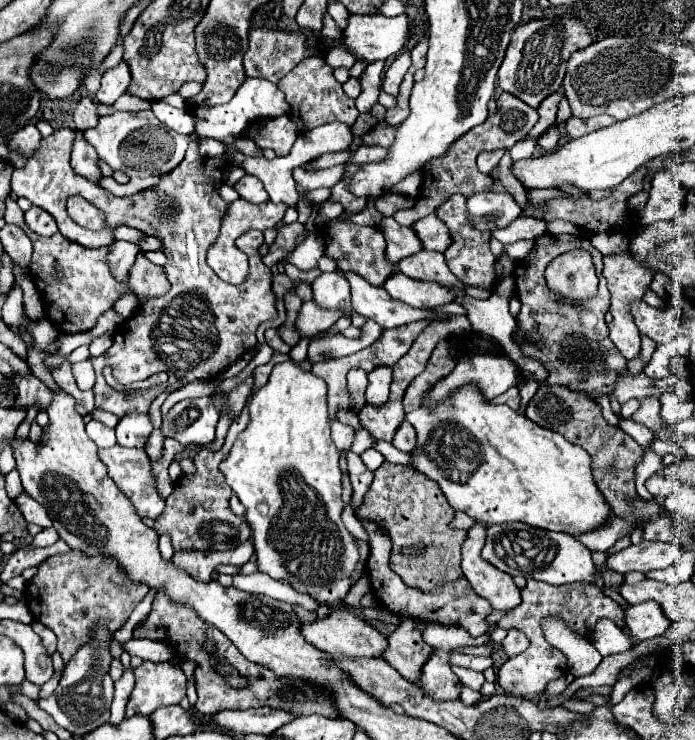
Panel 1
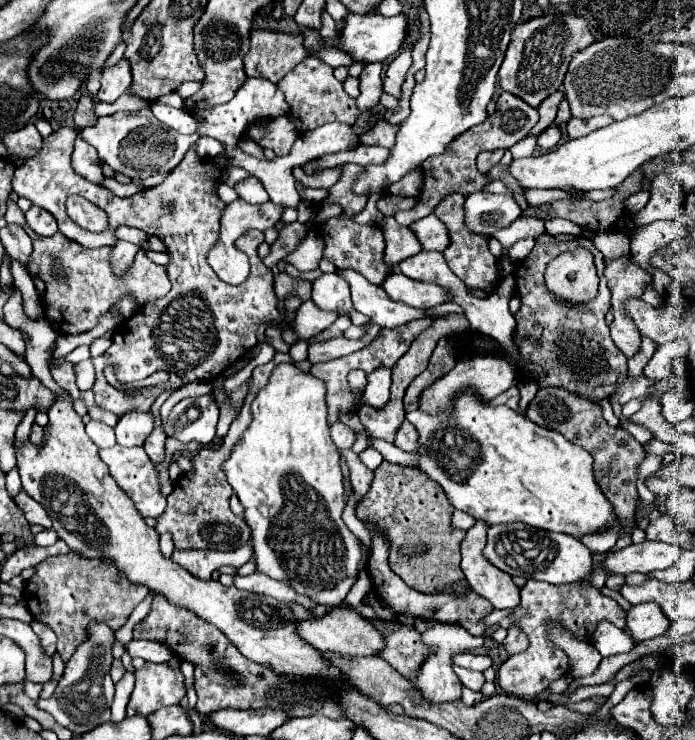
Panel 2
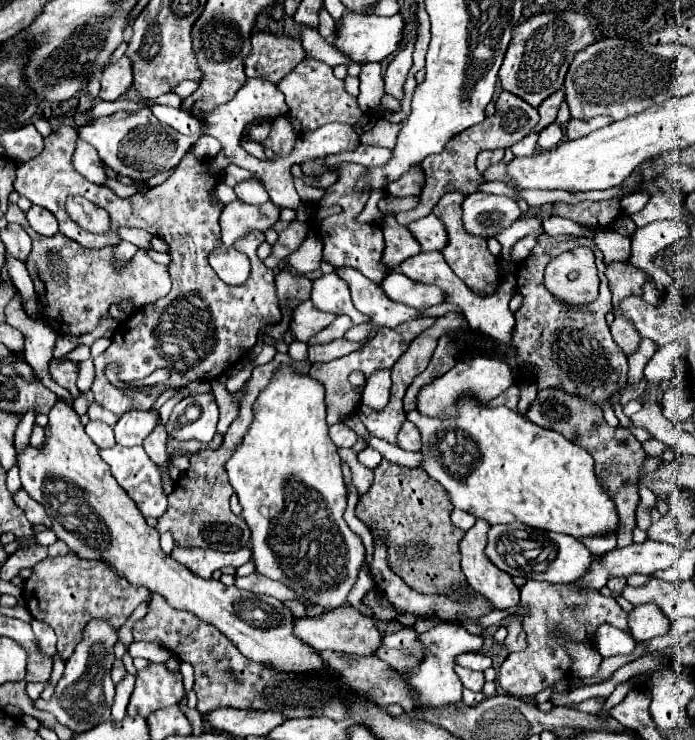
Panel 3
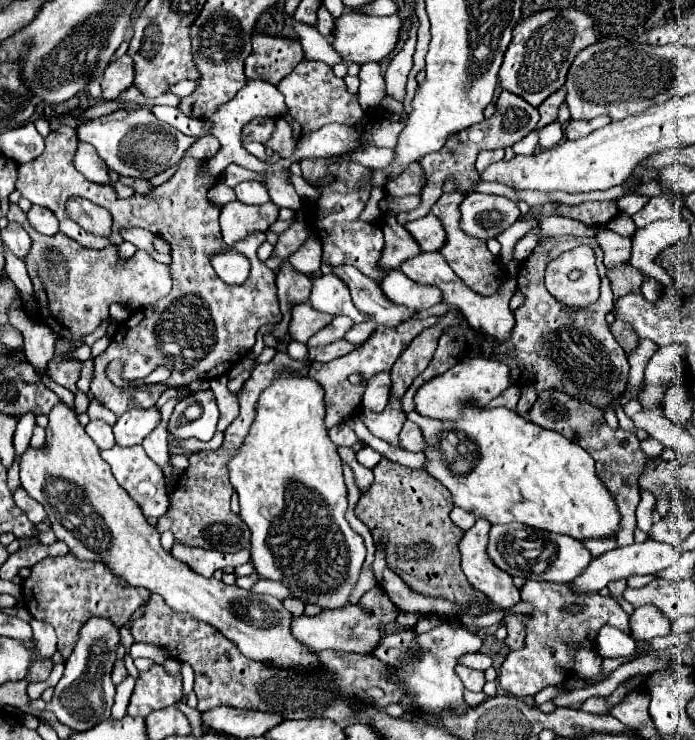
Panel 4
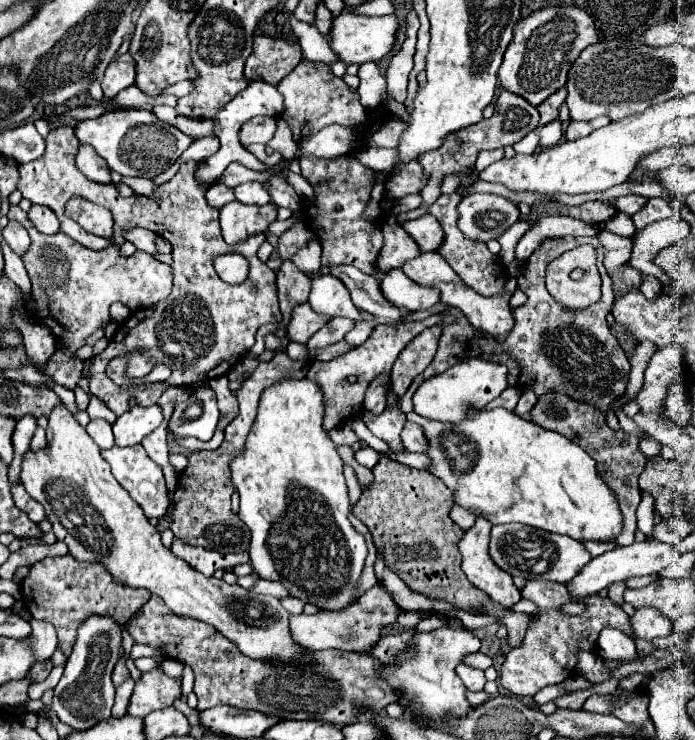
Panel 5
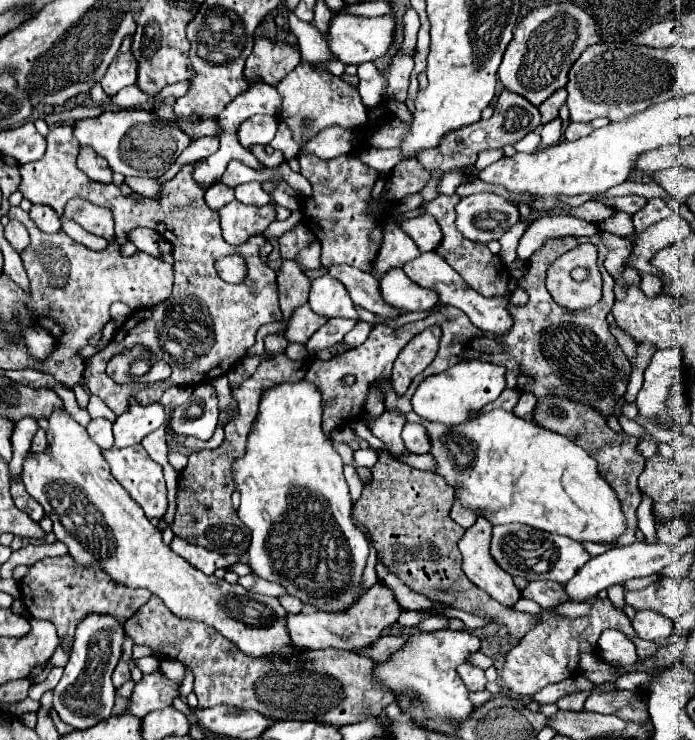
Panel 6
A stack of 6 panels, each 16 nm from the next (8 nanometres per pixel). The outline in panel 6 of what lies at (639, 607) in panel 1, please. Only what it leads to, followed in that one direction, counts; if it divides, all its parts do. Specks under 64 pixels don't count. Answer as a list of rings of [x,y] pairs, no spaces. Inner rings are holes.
[[[638,610],[636,616],[630,622],[632,622],[632,628],[634,628],[636,636],[642,638],[642,640],[666,638],[674,632],[672,620],[654,612],[654,610]]]

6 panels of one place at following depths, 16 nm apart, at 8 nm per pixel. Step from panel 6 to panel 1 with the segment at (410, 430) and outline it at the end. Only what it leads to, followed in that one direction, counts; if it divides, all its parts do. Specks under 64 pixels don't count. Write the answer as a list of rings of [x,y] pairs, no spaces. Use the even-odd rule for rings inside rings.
[[[406,420],[398,426],[396,434],[394,434],[394,440],[392,440],[392,446],[396,446],[398,450],[402,452],[410,452],[412,450],[412,444],[416,444],[416,432],[412,428],[412,424],[408,424]]]

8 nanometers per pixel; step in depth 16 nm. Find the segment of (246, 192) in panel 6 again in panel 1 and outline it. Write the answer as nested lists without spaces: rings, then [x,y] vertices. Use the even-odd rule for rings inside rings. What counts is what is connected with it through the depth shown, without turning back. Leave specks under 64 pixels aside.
[[[246,174],[244,178],[240,178],[234,184],[234,190],[240,194],[240,198],[244,198],[248,202],[254,202],[254,204],[260,204],[264,200],[269,200],[262,182],[256,176],[250,176],[250,174]]]

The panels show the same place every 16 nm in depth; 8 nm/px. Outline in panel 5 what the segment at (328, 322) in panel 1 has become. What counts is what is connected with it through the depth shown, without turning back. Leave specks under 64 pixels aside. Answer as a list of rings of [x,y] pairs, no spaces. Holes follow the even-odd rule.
[[[304,302],[292,310],[292,320],[288,328],[288,338],[292,342],[302,342],[306,344],[312,334],[316,334],[324,324],[328,324],[332,316],[318,314],[312,310],[310,302]]]

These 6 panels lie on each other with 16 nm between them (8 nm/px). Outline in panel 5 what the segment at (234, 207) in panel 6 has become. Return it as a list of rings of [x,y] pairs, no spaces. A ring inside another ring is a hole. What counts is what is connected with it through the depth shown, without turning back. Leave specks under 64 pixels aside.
[[[234,200],[220,208],[222,238],[226,244],[242,242],[250,234],[266,232],[268,226],[276,220],[276,216],[278,216],[278,206],[274,202],[264,206],[248,206]]]

